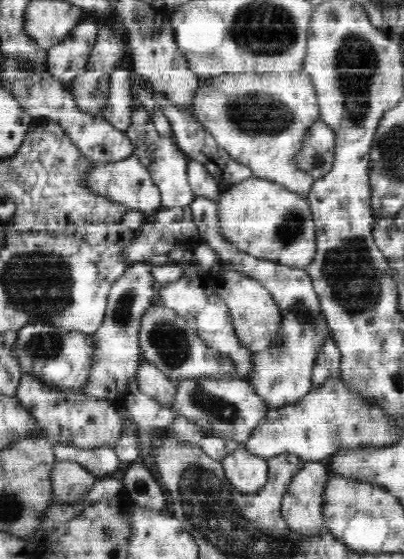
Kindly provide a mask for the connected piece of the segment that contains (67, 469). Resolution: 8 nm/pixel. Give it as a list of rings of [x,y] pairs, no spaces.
[[[57,461],[50,474],[55,501],[71,505],[77,500],[83,500],[93,489],[96,479],[91,472],[78,463]]]

